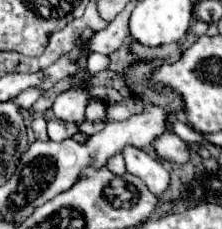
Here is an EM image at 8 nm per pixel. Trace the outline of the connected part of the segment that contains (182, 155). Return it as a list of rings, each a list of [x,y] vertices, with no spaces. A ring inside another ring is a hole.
[[[169,129],[163,131],[161,135],[157,135],[151,145],[153,145],[157,157],[161,157],[169,163],[175,163],[175,165],[189,163],[191,155],[193,155],[193,149],[189,147],[189,143],[183,141],[177,133],[173,133]]]

